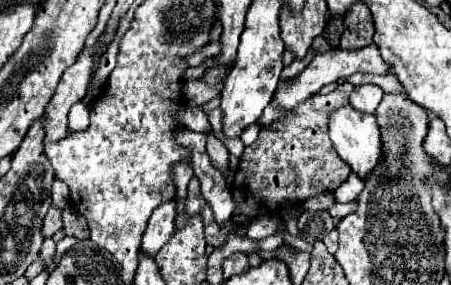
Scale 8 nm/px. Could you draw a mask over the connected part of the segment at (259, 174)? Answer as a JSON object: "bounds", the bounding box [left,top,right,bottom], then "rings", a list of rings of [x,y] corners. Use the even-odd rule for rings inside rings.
{"bounds":[203,83,353,247],"rings":[[[341,83],[333,93],[329,95],[313,95],[287,119],[275,123],[275,127],[261,129],[259,137],[253,145],[245,147],[239,169],[235,173],[235,181],[231,185],[233,199],[237,203],[235,215],[227,229],[219,229],[217,223],[213,223],[211,209],[203,209],[203,225],[205,225],[205,241],[213,247],[221,245],[227,231],[237,231],[239,235],[245,235],[247,225],[253,217],[275,213],[271,209],[279,209],[285,201],[301,203],[307,197],[321,195],[327,191],[335,191],[353,171],[343,159],[337,155],[327,131],[329,131],[329,117],[339,107],[349,105],[349,95],[353,91],[351,83]],[[259,209],[259,211],[257,211]]]}

